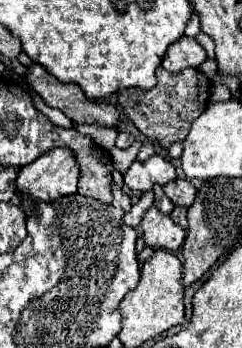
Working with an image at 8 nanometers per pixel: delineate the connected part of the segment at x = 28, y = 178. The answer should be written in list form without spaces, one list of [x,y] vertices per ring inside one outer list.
[[[52,149],[50,153],[44,153],[42,157],[38,157],[36,161],[32,161],[30,165],[22,167],[18,171],[18,179],[16,179],[16,189],[20,195],[28,195],[30,197],[30,205],[24,205],[20,203],[22,211],[26,217],[30,217],[34,205],[38,201],[56,201],[58,197],[64,197],[64,195],[72,195],[76,193],[76,185],[78,185],[78,177],[80,177],[80,169],[78,169],[78,163],[72,155],[70,149]]]

